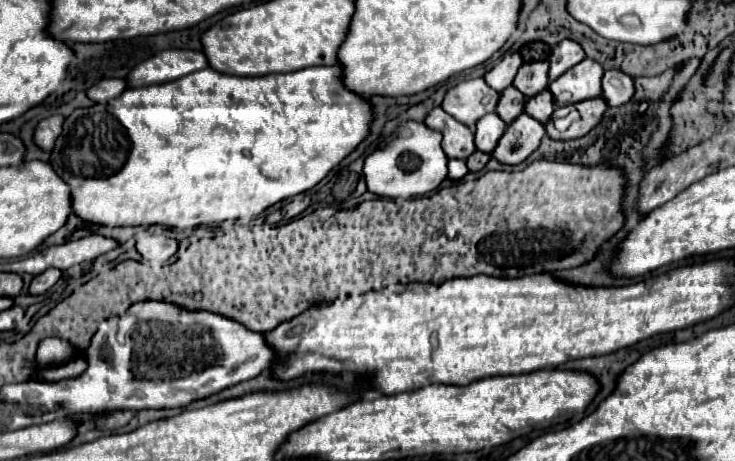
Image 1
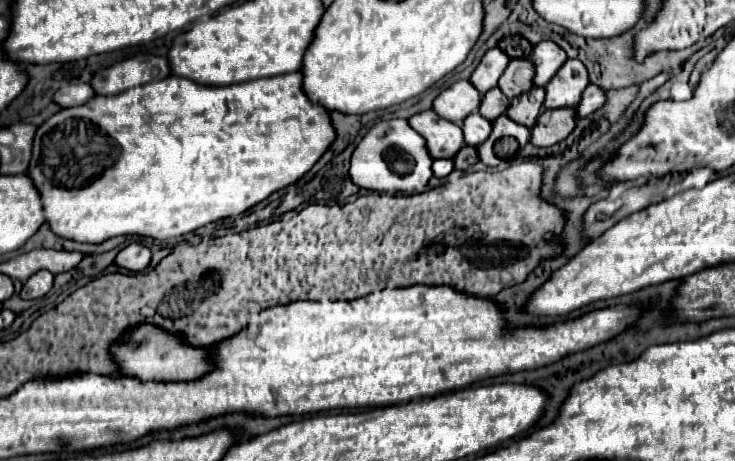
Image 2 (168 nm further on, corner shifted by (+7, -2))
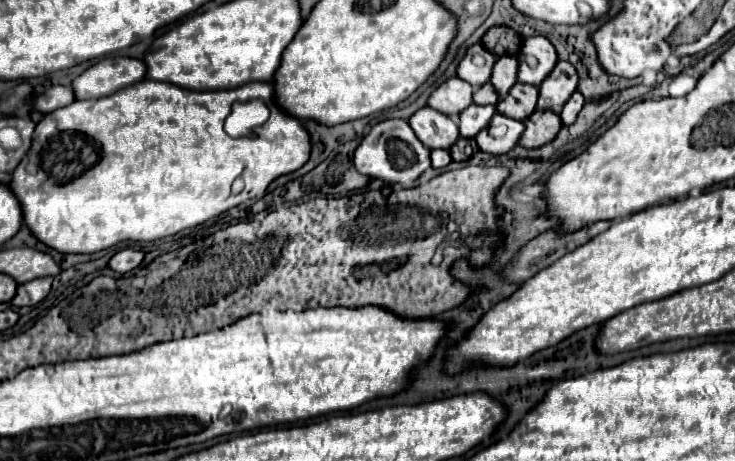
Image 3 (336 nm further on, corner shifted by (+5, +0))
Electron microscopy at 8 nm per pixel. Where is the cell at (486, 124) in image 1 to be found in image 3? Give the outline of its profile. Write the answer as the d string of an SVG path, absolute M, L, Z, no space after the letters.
M472 104L464 112L460 112L460 116L458 116L460 136L462 138L474 138L478 132L482 132L482 128L486 128L486 124L490 124L494 110L496 110L494 106Z

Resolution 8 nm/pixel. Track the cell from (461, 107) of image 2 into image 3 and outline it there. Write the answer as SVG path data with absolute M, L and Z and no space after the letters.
M450 78L432 92L432 96L428 98L428 106L446 116L458 116L474 102L472 96L474 96L474 88L466 84L466 80Z

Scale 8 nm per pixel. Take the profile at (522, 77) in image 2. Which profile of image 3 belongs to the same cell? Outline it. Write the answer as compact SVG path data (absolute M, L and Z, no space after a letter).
M500 56L494 64L490 82L494 84L498 96L506 98L510 88L518 82L518 60L514 56Z

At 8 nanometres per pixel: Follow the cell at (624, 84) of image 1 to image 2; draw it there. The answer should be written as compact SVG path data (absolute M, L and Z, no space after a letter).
M590 84L590 86L582 92L582 98L580 98L578 106L576 106L576 116L578 116L578 118L586 118L586 116L590 116L592 112L596 112L604 102L606 102L604 90L600 90L598 86L592 86L592 84Z

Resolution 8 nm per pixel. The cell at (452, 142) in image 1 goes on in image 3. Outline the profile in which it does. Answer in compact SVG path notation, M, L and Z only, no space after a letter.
M430 106L420 108L408 120L408 124L416 132L416 136L422 140L422 144L430 150L436 150L436 148L450 150L450 146L456 144L456 140L460 138L458 124L450 116L438 112Z

